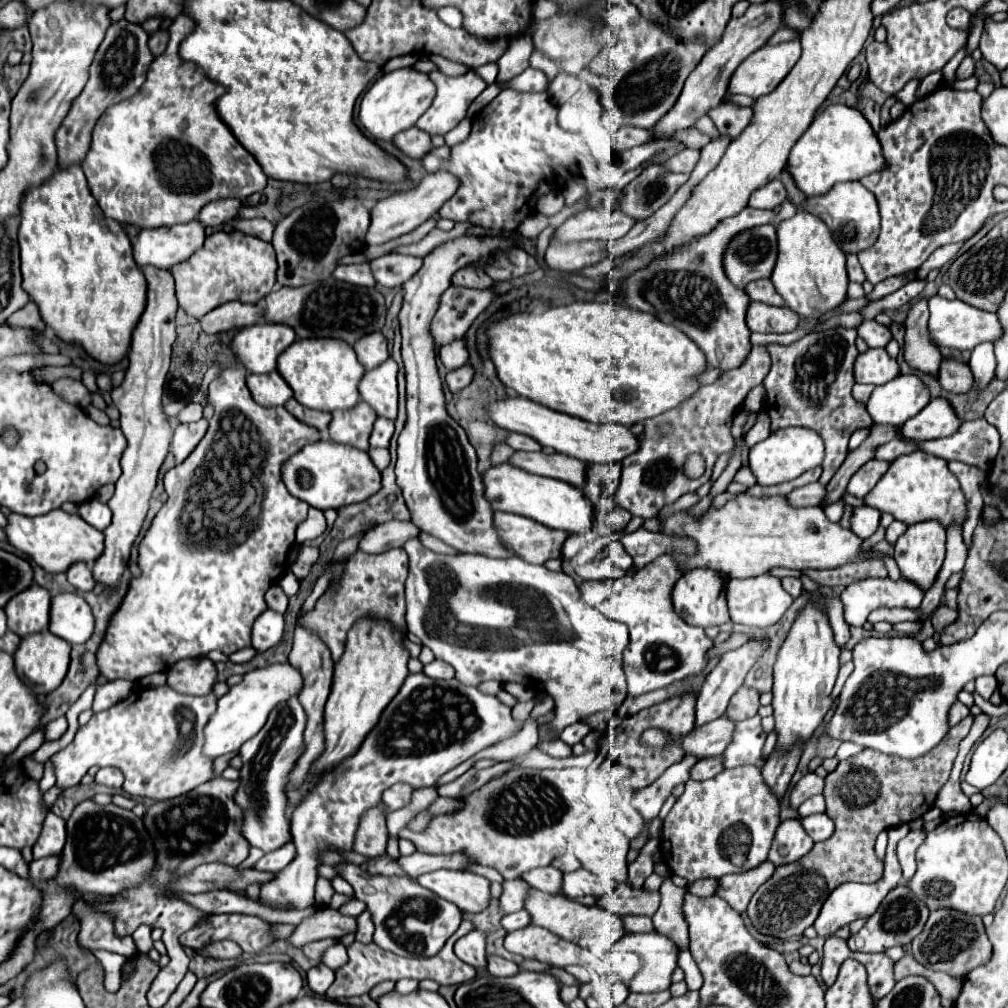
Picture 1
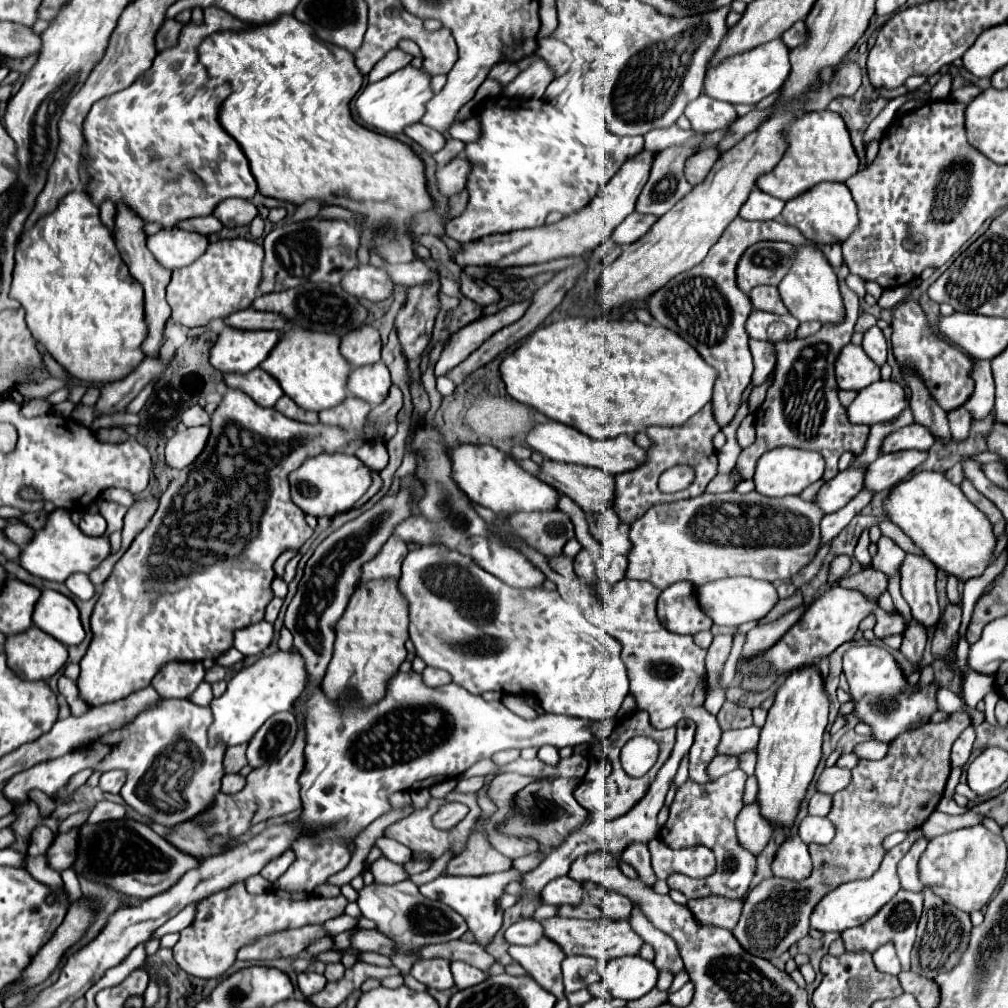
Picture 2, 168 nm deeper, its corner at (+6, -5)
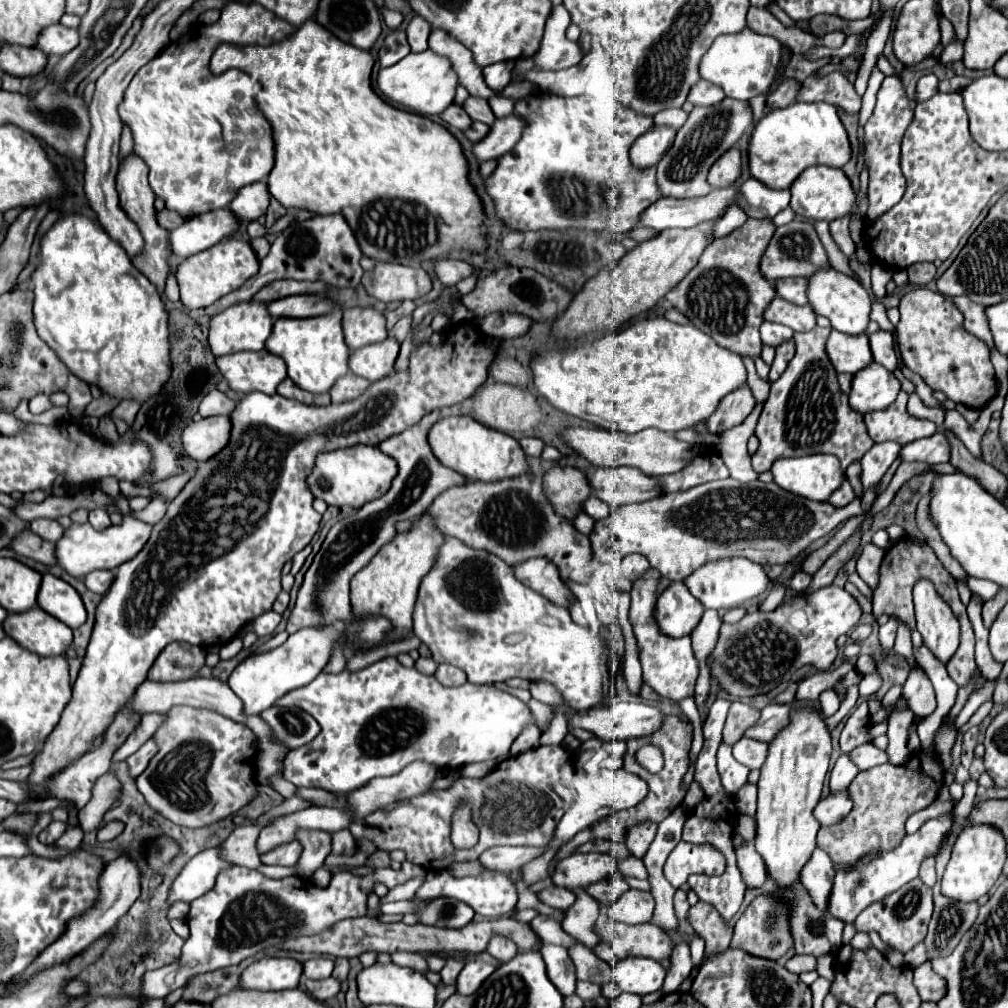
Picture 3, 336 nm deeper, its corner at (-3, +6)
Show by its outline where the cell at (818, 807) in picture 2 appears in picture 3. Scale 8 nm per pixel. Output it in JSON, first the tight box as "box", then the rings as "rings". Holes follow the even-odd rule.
{"box":[831,755,859,791],"rings":[[[841,755],[831,771],[831,791],[841,791],[841,789],[847,789],[849,783],[857,777],[859,773],[859,767],[849,759],[849,755]]]}

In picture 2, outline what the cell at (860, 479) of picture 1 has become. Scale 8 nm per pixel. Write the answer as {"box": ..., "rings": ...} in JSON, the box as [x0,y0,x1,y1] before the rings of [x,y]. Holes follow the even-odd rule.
{"box":[864,450,926,494],"rings":[[[920,450],[880,454],[878,460],[874,460],[866,468],[864,490],[870,490],[874,494],[888,490],[896,482],[906,478],[912,470],[916,470],[924,460],[926,460],[926,452],[920,452]]]}

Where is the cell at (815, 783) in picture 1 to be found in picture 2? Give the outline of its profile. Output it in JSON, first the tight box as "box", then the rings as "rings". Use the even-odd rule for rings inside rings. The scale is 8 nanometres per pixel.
{"box":[816,766,850,794],"rings":[[[832,766],[832,768],[824,768],[824,772],[816,780],[816,790],[826,794],[836,794],[838,790],[846,788],[848,782],[850,782],[850,770]]]}

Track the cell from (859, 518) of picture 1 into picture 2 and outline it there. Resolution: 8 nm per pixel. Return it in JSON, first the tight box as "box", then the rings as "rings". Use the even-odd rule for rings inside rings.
{"box":[854,528,870,566],"rings":[[[868,528],[862,532],[862,536],[860,536],[860,540],[858,540],[858,546],[856,546],[856,550],[854,550],[854,558],[858,560],[858,562],[862,562],[864,566],[870,566],[870,554],[868,554],[868,544],[870,544],[870,538],[868,538]]]}

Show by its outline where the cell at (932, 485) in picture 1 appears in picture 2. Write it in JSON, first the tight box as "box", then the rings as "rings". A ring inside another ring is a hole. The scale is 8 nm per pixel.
{"box":[882,470,996,580],"rings":[[[922,470],[910,480],[896,484],[882,502],[884,514],[900,526],[912,542],[942,570],[956,574],[958,580],[980,576],[988,566],[996,546],[992,526],[986,516],[964,496],[960,486],[954,486],[944,474]]]}

